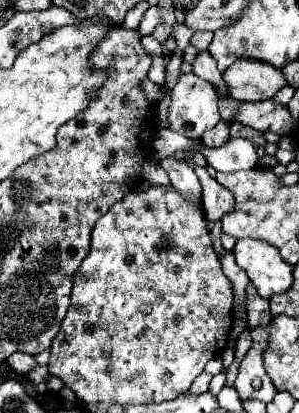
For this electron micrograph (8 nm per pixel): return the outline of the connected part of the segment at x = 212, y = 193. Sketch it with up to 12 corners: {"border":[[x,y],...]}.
{"border":[[195,167],[203,185],[203,211],[209,223],[235,205],[205,167]]}

